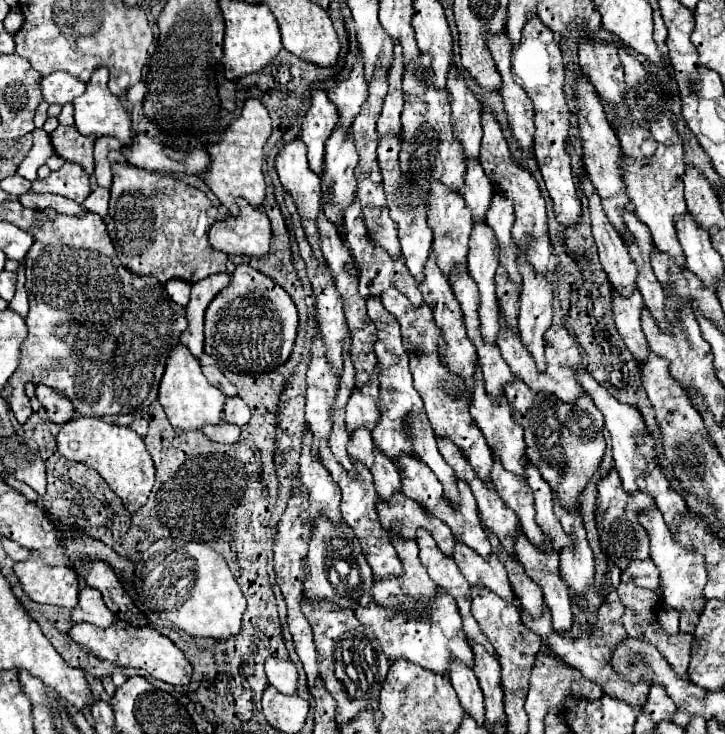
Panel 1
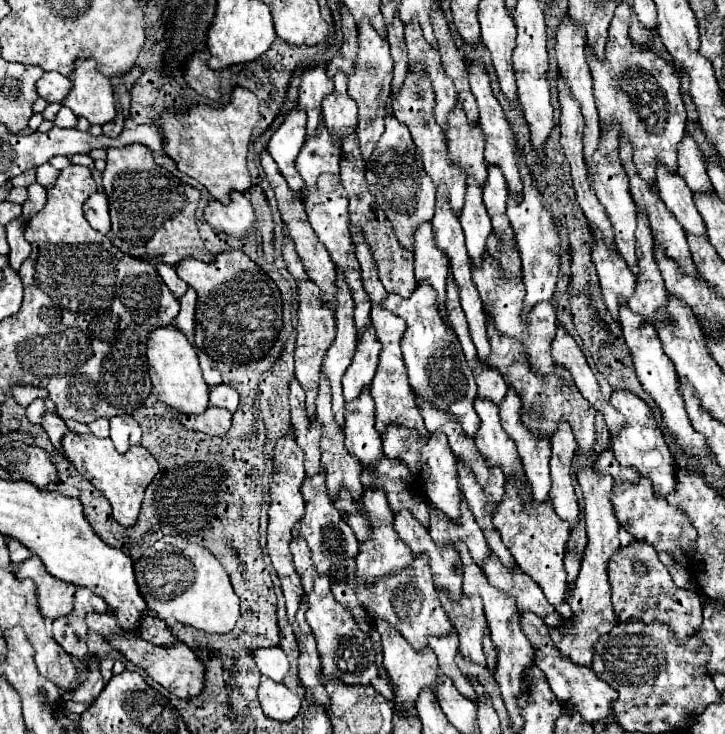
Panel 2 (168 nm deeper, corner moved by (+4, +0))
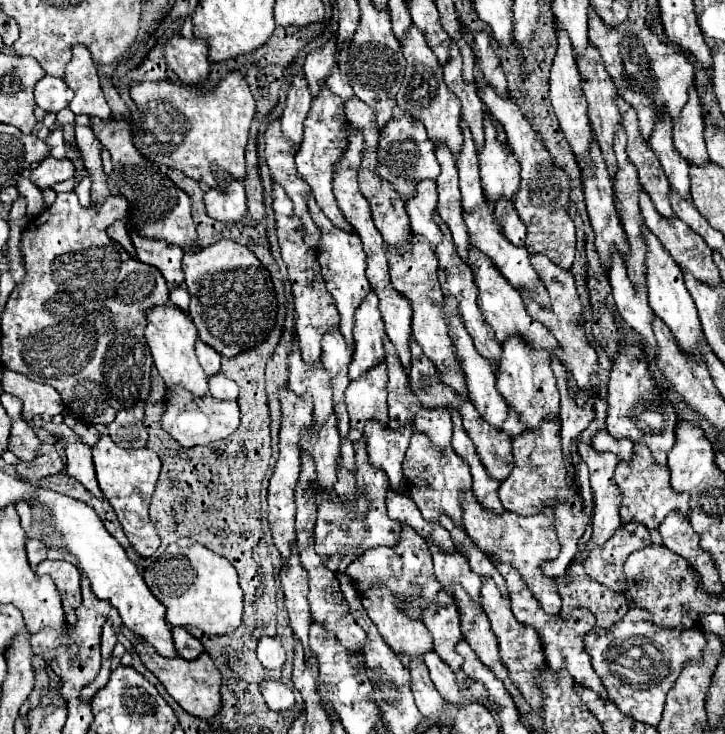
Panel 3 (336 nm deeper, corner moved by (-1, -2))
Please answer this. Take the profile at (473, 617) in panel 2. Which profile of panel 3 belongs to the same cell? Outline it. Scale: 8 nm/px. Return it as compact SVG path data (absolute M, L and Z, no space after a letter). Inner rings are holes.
M431 541L429 549L433 553L433 561L435 561L435 575L441 581L441 585L445 585L447 593L451 593L453 583L463 585L463 589L473 597L473 601L479 603L479 589L481 589L481 577L477 573L471 571L467 557L461 551L453 551L453 553L443 553L437 545L433 545Z

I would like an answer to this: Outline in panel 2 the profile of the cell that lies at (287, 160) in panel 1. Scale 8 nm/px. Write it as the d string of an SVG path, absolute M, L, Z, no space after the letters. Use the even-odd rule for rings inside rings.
M292 109L286 115L286 121L278 127L278 131L270 137L268 153L276 161L280 173L284 175L288 187L296 189L300 197L304 197L304 179L300 179L300 173L296 171L296 155L300 153L306 137L304 137L306 117L304 111Z

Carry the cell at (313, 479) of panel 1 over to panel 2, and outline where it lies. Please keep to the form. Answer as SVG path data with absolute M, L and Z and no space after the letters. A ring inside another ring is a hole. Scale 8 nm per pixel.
M296 379L290 383L290 405L292 405L292 431L296 437L298 447L304 451L304 465L306 465L306 477L318 475L322 471L320 465L320 451L318 451L318 441L320 441L320 425L310 423L306 419L306 409L304 409L304 389Z

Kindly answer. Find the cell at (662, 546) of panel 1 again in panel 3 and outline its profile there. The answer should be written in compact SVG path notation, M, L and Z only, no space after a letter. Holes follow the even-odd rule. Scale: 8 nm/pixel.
M635 443L633 445L633 455L629 461L619 461L617 465L617 485L623 495L621 503L621 521L641 521L645 527L659 527L659 521L667 517L669 511L679 509L681 513L689 515L689 495L687 493L677 493L669 485L669 467L659 465L649 447Z

